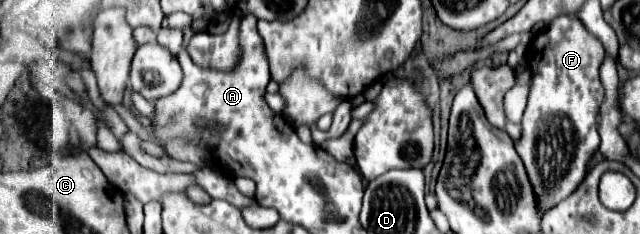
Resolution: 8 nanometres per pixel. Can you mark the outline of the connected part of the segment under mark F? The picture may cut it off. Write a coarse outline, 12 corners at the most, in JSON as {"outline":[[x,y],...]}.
{"outline":[[576,16],[526,52],[516,152],[540,206],[580,186],[600,146],[606,50]]}

